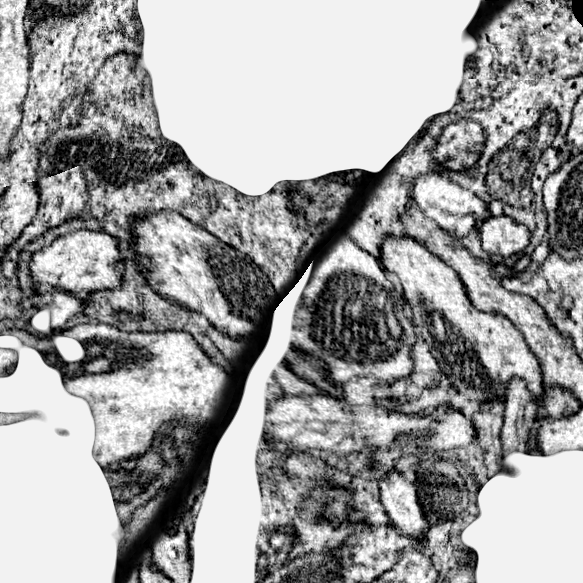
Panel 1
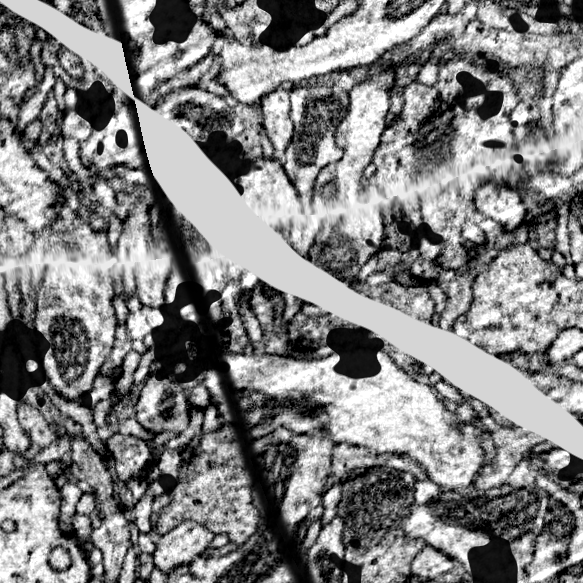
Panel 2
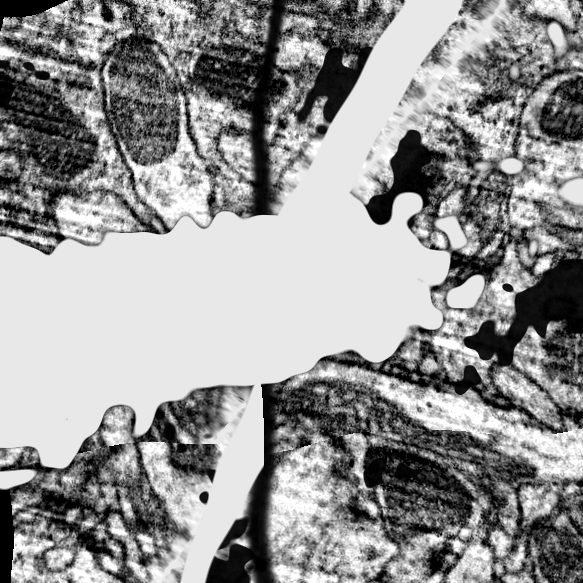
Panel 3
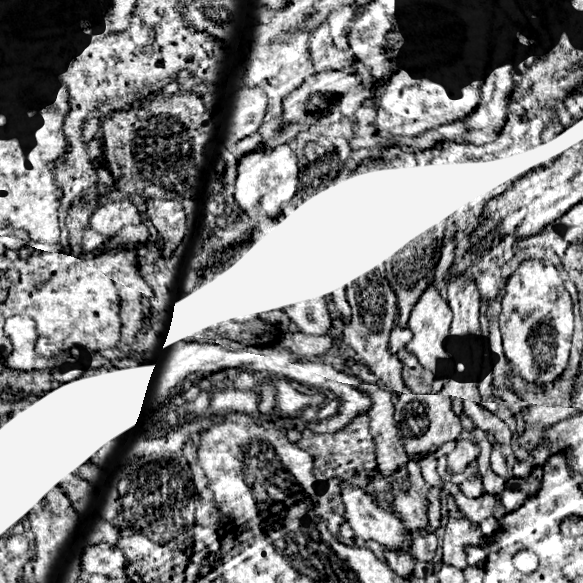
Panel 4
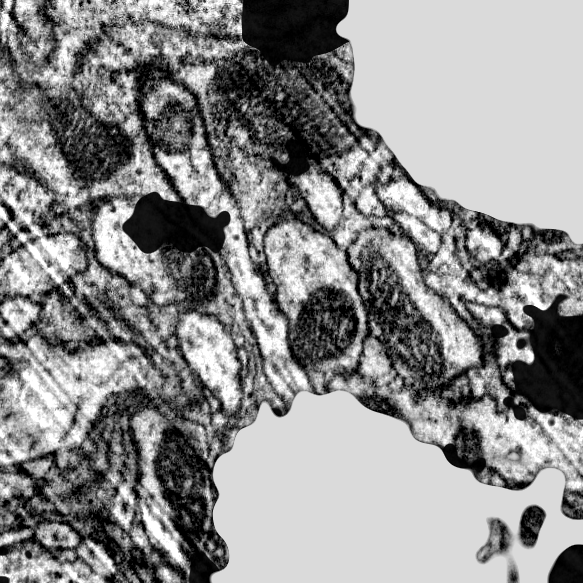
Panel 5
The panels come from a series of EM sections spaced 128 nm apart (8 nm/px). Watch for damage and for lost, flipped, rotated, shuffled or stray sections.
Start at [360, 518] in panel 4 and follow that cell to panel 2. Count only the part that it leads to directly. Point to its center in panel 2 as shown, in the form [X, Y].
[190, 539]

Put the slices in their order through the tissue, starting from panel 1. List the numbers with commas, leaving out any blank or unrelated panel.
1, 5, 3, 4, 2

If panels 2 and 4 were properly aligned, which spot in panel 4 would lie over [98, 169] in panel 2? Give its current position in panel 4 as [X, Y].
[477, 144]

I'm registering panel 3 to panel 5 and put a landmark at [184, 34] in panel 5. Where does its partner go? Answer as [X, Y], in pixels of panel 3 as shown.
[164, 36]

